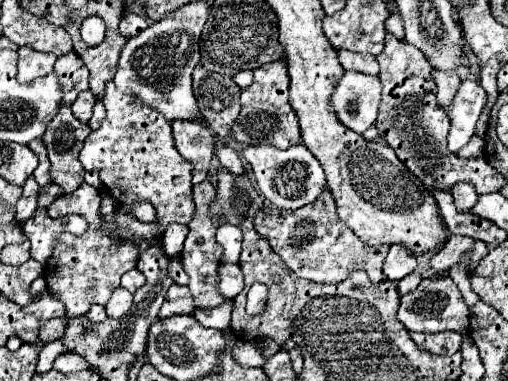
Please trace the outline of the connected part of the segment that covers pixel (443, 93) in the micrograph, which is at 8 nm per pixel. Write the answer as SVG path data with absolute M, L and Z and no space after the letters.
M432 69L432 79L438 85L438 103L446 109L452 103L452 97L458 89L460 77L456 73L446 73L440 69Z

